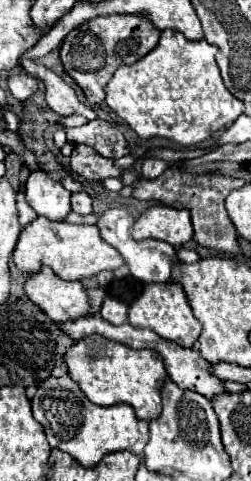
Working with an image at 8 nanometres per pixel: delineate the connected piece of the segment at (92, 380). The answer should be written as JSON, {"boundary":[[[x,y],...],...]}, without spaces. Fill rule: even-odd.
{"boundary":[[[83,337],[75,341],[63,355],[63,361],[67,365],[69,377],[81,387],[81,391],[93,401],[95,405],[115,405],[115,403],[129,403],[139,419],[155,419],[161,409],[159,399],[159,385],[163,379],[167,379],[165,365],[161,363],[161,357],[157,351],[149,349],[131,349],[123,343],[109,341],[105,337],[97,337],[99,343],[93,341],[93,337]],[[93,345],[99,345],[95,351]]]}

